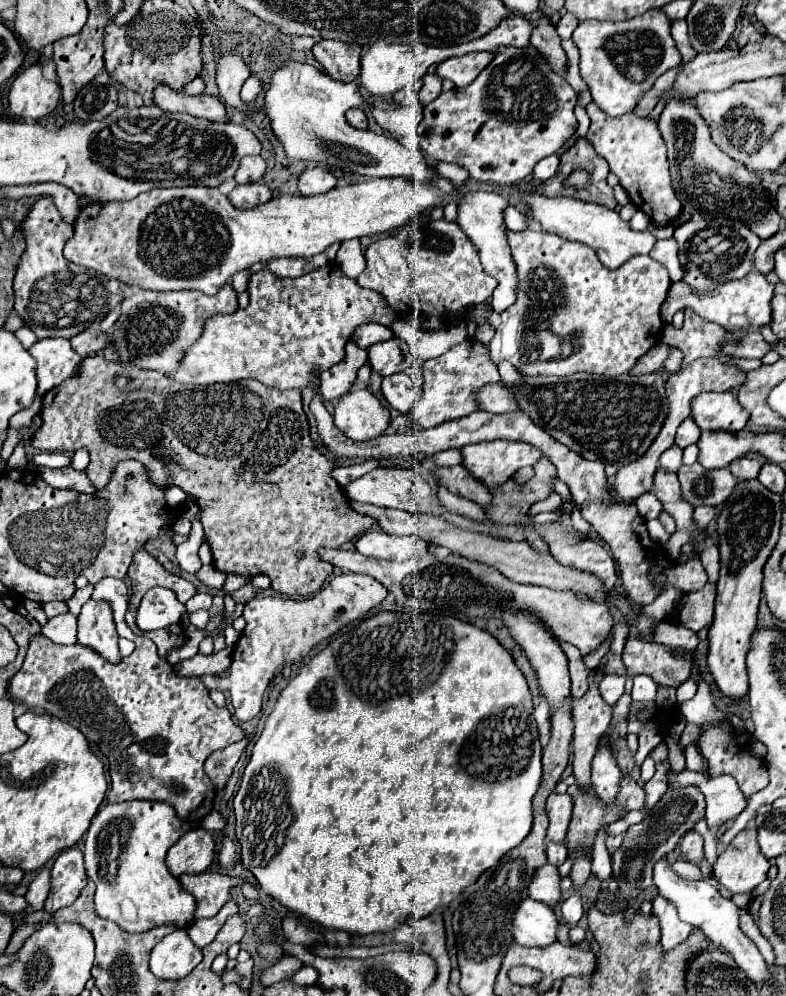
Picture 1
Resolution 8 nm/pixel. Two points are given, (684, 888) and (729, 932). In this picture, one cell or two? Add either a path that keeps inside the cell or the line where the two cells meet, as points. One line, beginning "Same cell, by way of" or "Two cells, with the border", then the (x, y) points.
Same cell, by way of (706, 909)

